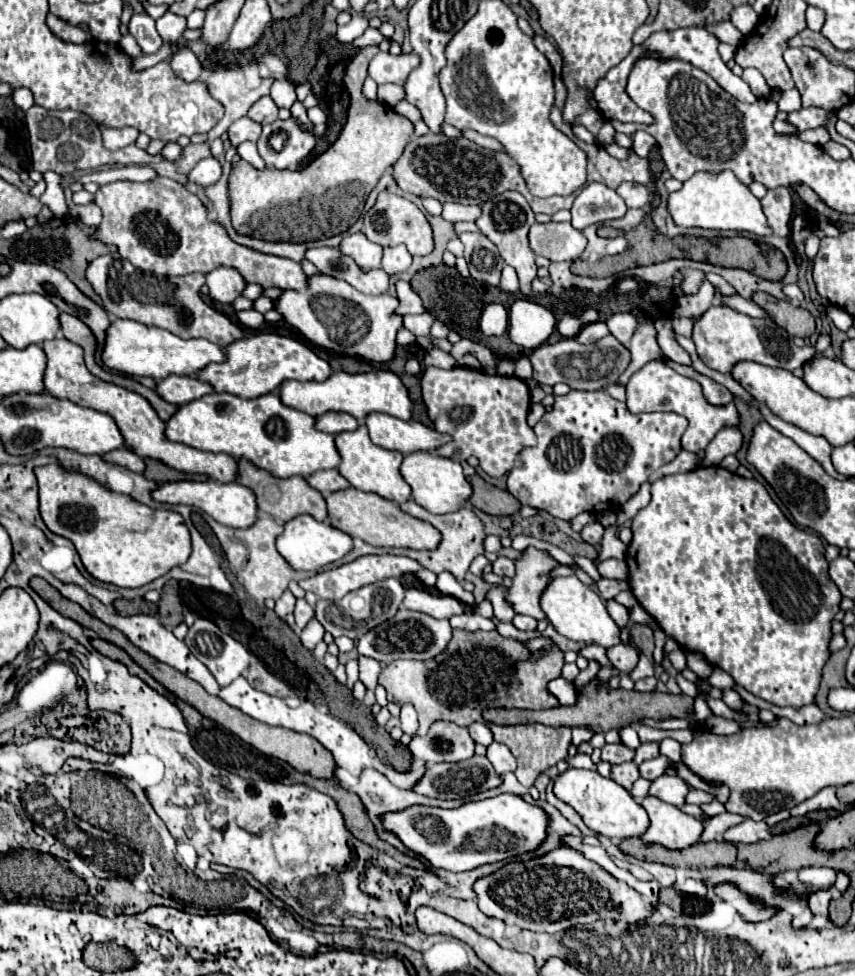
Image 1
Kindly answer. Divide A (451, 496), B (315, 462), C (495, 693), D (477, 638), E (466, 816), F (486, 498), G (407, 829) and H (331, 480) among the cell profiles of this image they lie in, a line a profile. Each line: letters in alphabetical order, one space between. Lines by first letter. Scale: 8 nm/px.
A
B
C D
E G
F
H

